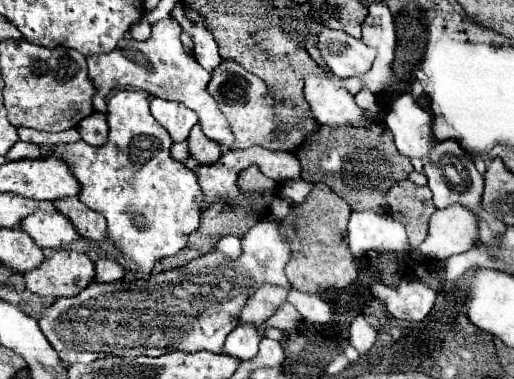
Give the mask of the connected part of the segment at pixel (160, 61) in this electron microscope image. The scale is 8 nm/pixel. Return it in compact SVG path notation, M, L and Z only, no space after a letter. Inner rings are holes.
M170 16L170 18L154 24L154 32L146 42L122 38L112 52L88 56L86 58L88 60L88 78L96 88L94 110L106 112L106 96L116 86L134 86L138 90L144 90L144 92L156 96L156 98L182 102L184 106L192 108L200 116L200 126L202 126L204 134L210 140L230 148L234 144L234 138L230 134L230 128L226 126L226 118L220 112L214 98L206 90L206 86L210 82L210 74L194 60L194 56L188 56L184 52L178 34L182 34L182 28Z

